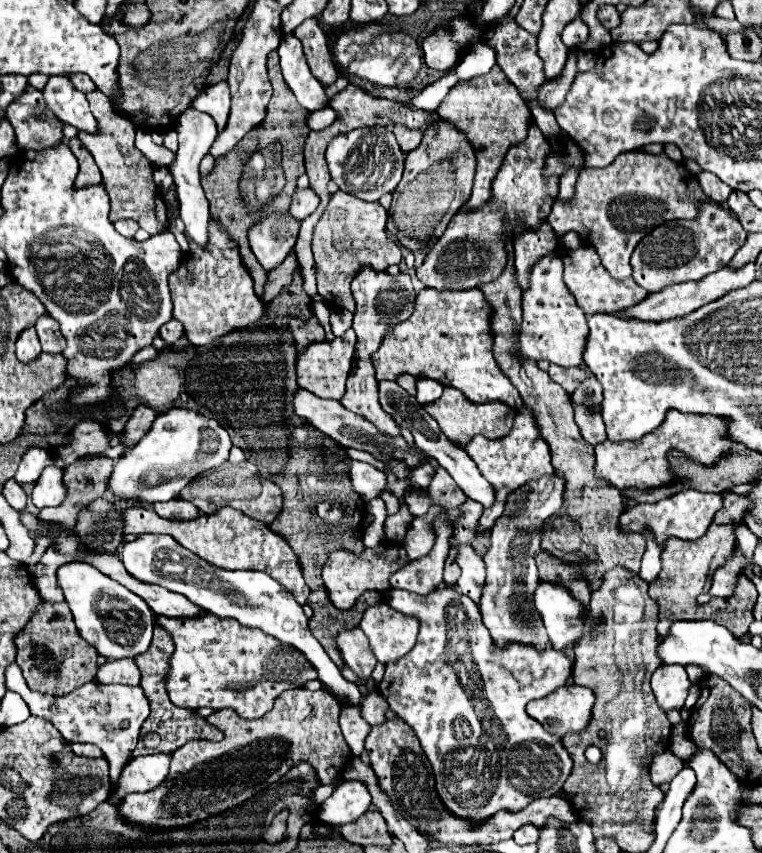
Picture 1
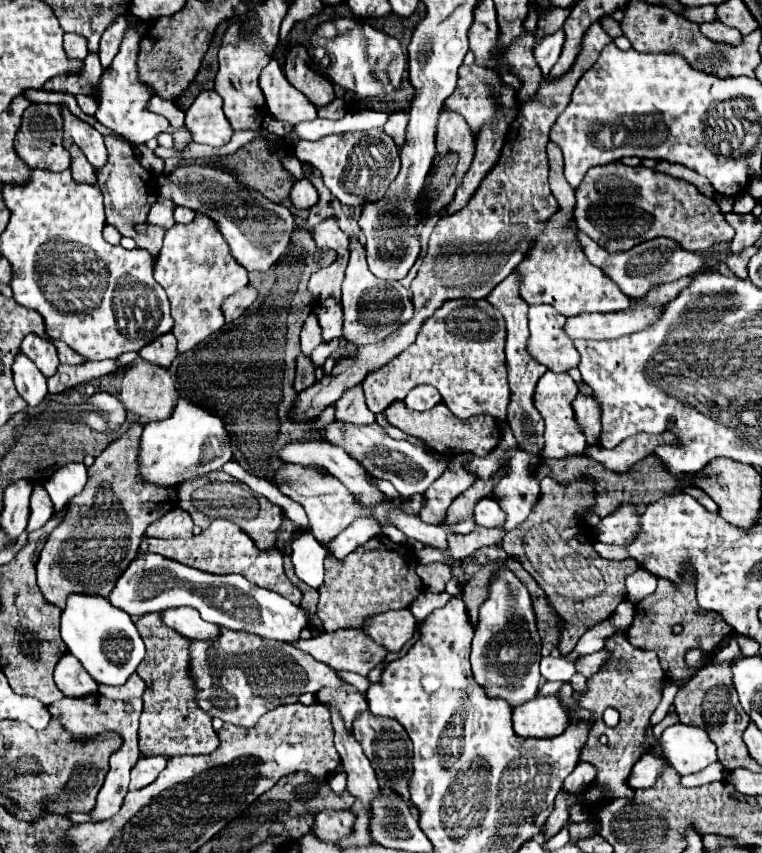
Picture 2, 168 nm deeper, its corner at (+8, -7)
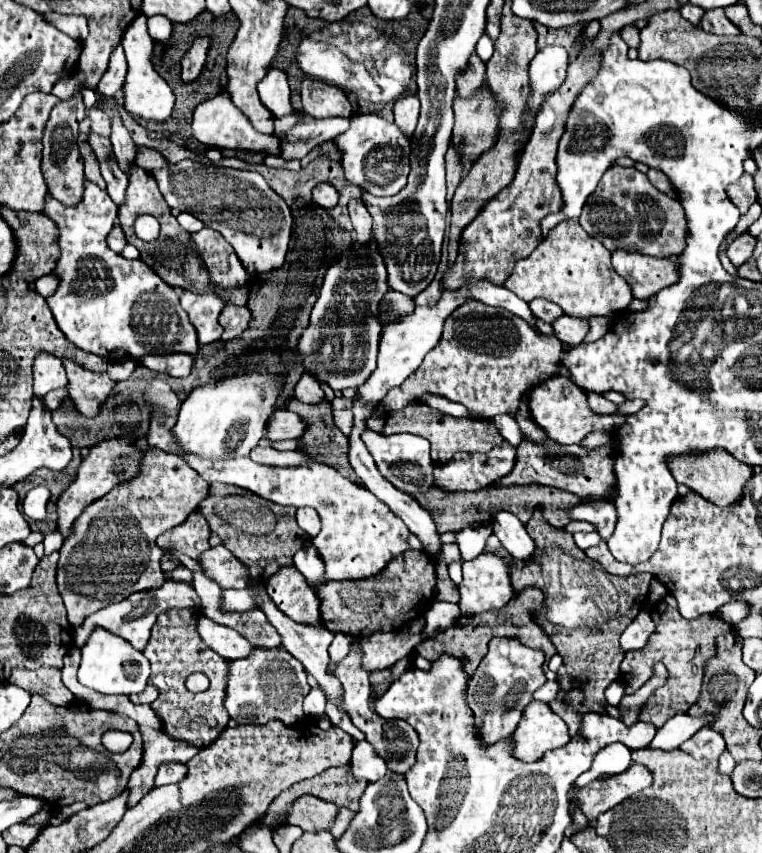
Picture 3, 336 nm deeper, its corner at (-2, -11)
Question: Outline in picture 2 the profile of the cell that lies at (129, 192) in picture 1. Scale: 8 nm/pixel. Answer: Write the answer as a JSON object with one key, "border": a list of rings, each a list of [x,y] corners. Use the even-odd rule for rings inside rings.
{"border":[[[106,136],[106,148],[108,148],[108,164],[106,170],[102,170],[102,174],[98,174],[98,186],[102,190],[104,196],[104,206],[106,206],[106,222],[110,226],[114,226],[122,236],[134,238],[134,242],[138,244],[138,248],[148,250],[152,258],[158,258],[160,248],[162,248],[162,238],[164,238],[164,228],[158,226],[150,226],[146,236],[140,236],[134,226],[140,222],[146,222],[148,210],[150,210],[150,198],[158,196],[158,184],[154,182],[152,172],[144,170],[140,166],[140,162],[136,160],[132,148],[120,140],[120,138],[112,138]]]}

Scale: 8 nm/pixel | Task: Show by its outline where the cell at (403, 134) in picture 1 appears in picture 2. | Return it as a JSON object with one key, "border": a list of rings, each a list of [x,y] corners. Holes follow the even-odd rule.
{"border":[[[404,110],[392,112],[392,114],[388,116],[388,122],[384,124],[384,132],[386,132],[398,146],[402,146],[404,136],[406,136],[406,112],[404,112]]]}

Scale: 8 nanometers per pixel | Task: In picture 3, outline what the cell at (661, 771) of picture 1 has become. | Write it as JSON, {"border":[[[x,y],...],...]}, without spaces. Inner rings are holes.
{"border":[[[632,764],[620,776],[614,776],[610,780],[594,780],[582,790],[574,792],[570,796],[570,808],[578,804],[590,820],[596,820],[600,812],[614,808],[628,796],[634,796],[648,786],[652,786],[652,772],[646,766]]]}

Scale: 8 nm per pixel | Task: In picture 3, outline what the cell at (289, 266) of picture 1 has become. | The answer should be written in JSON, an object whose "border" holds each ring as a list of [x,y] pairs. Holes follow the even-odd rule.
{"border":[[[228,304],[220,314],[220,324],[224,326],[222,340],[230,340],[230,338],[240,336],[242,330],[246,330],[248,322],[250,322],[248,306],[232,306],[232,304]]]}

